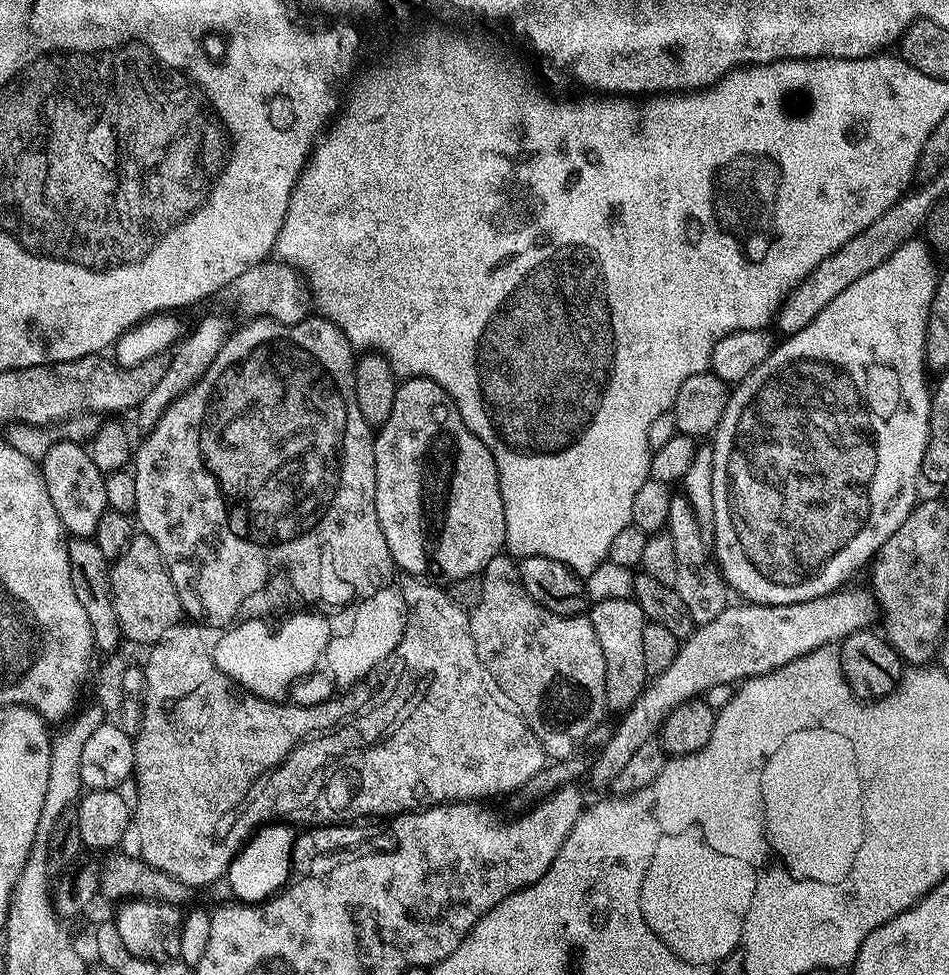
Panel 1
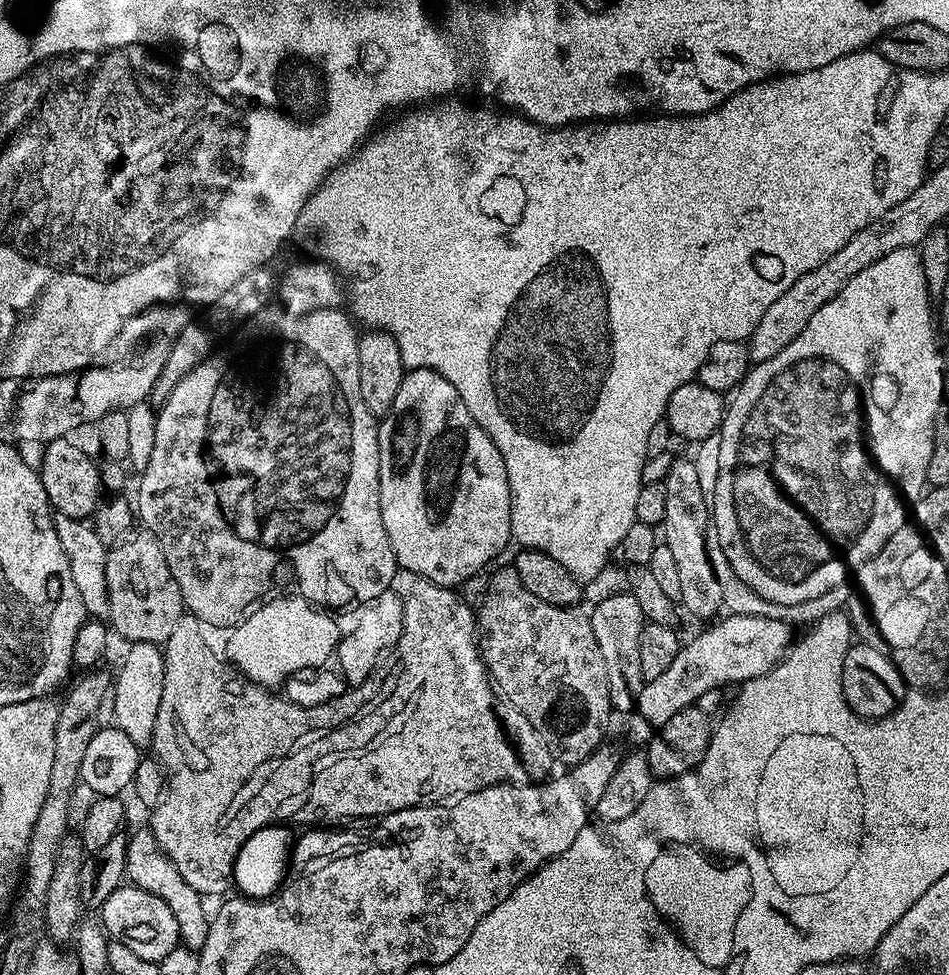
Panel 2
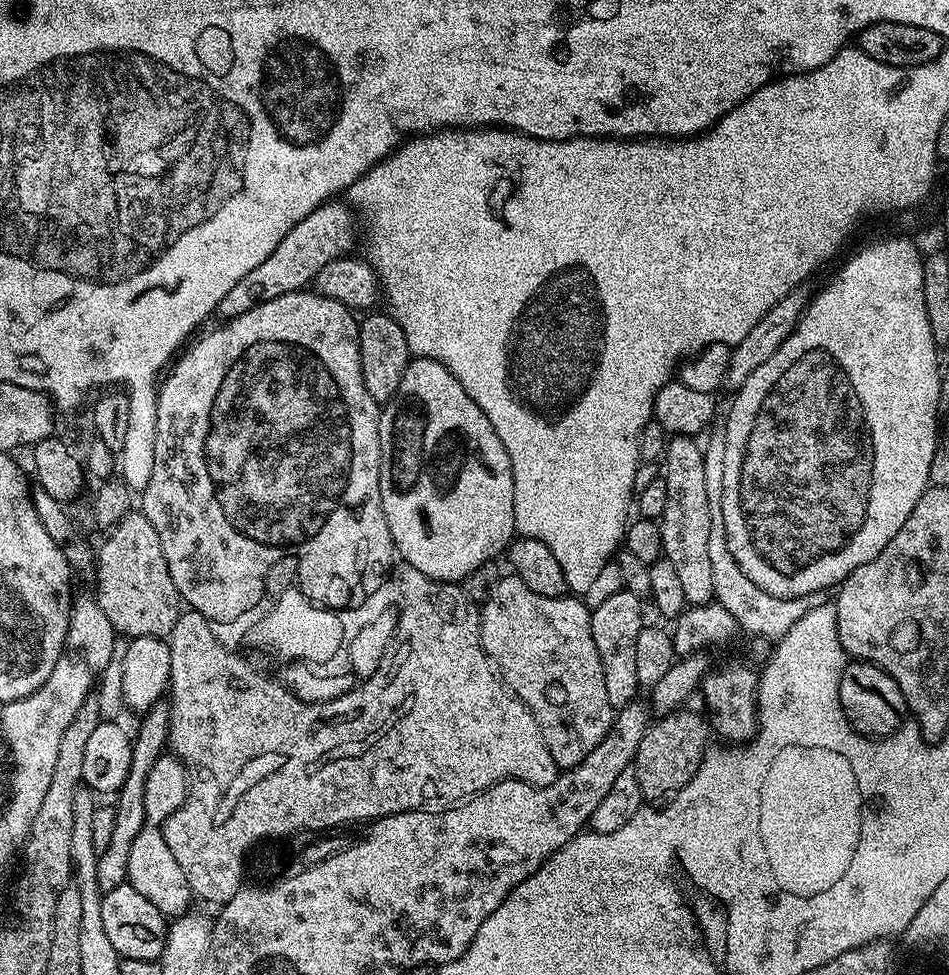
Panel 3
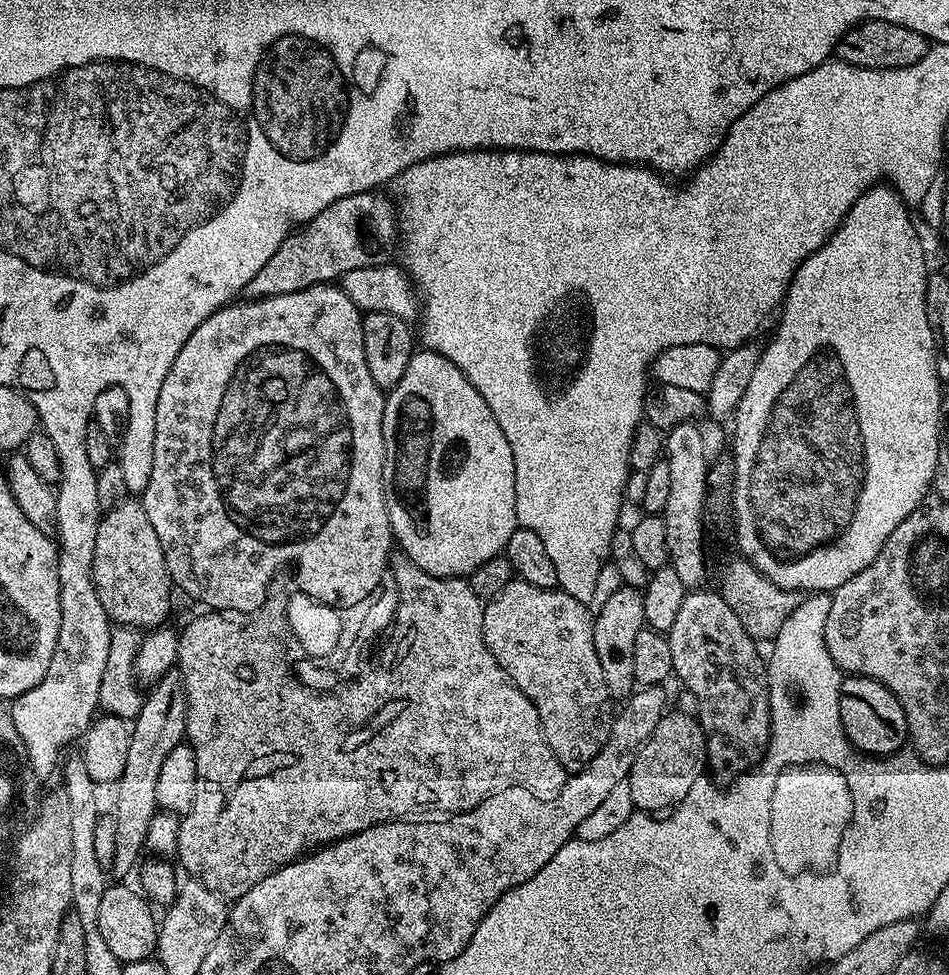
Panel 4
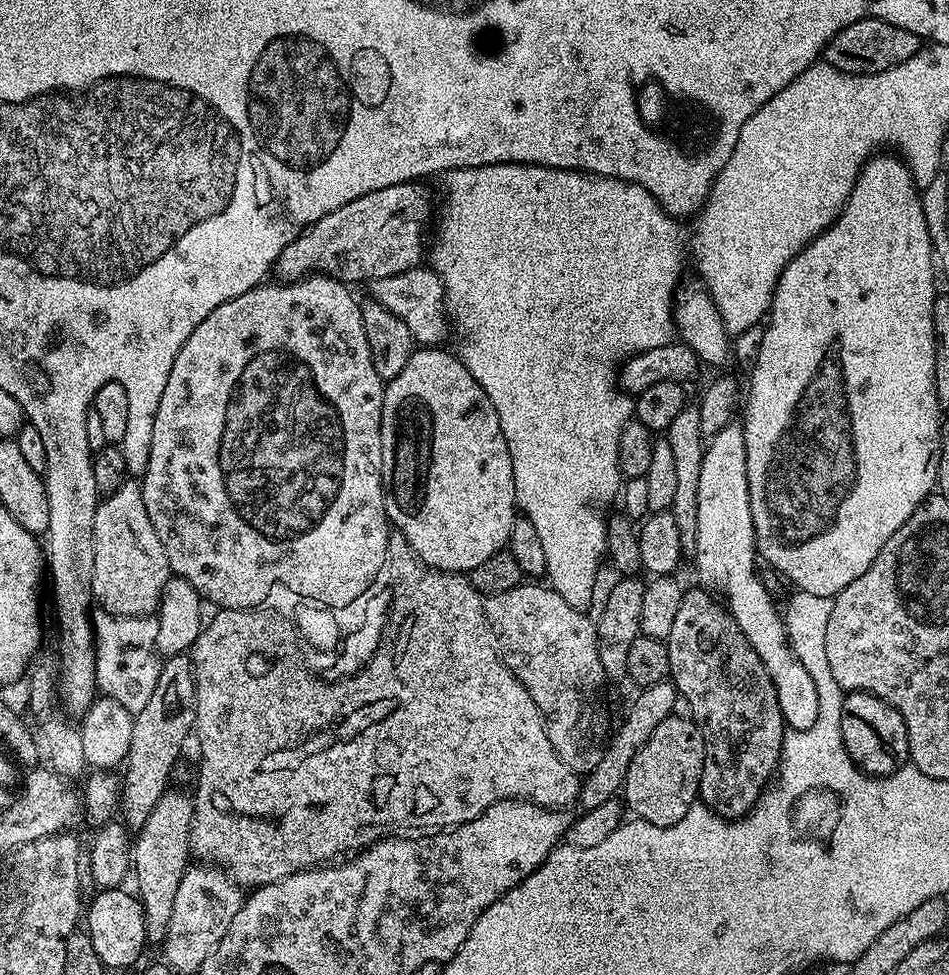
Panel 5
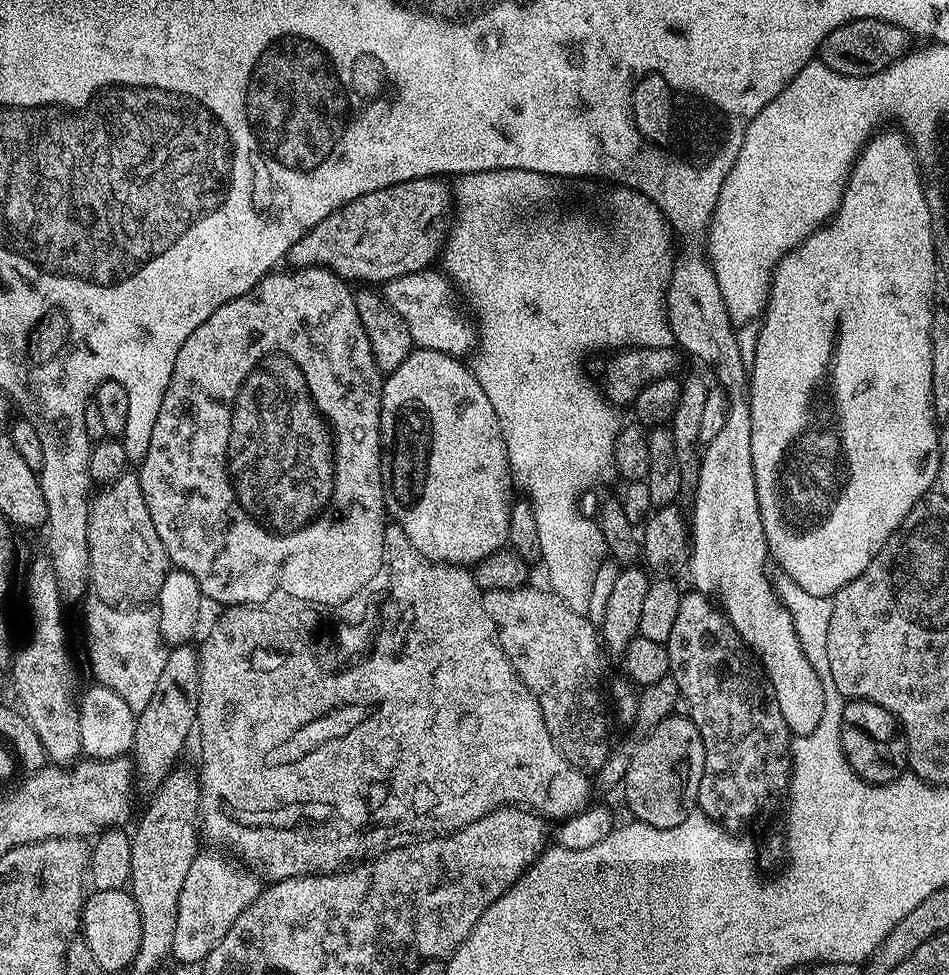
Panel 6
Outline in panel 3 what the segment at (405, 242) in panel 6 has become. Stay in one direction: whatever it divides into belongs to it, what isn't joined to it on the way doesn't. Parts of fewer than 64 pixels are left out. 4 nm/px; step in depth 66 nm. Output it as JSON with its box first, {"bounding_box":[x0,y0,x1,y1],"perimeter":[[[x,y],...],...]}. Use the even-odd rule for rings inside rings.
{"bounding_box":[218,202,358,321],"perimeter":[[[340,202],[321,204],[319,208],[306,214],[306,218],[302,218],[302,222],[298,222],[298,226],[294,226],[294,230],[290,230],[290,234],[286,234],[286,238],[282,238],[278,246],[274,246],[274,254],[270,254],[266,262],[254,266],[250,274],[243,276],[230,289],[230,294],[222,297],[218,309],[221,321],[246,314],[246,310],[261,302],[270,302],[270,298],[307,289],[330,261],[347,257],[351,253],[348,251],[356,244],[358,220],[347,203],[336,203]]]}

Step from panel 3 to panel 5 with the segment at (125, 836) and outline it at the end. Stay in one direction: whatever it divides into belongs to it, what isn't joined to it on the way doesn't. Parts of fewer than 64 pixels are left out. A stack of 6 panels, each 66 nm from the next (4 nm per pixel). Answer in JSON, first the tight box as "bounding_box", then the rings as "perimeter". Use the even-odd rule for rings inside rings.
{"bounding_box":[118,654,196,830],"perimeter":[[[181,654],[167,657],[161,663],[158,674],[157,686],[154,688],[146,706],[142,712],[134,716],[132,721],[132,733],[130,734],[130,750],[128,759],[123,765],[122,789],[120,791],[120,807],[118,809],[119,819],[125,828],[129,830],[139,830],[146,826],[146,818],[150,818],[150,810],[158,806],[158,798],[169,787],[168,778],[172,774],[172,767],[176,764],[176,759],[180,756],[180,751],[184,748],[184,743],[190,740],[190,733],[196,723],[196,678],[192,666],[191,655]]]}

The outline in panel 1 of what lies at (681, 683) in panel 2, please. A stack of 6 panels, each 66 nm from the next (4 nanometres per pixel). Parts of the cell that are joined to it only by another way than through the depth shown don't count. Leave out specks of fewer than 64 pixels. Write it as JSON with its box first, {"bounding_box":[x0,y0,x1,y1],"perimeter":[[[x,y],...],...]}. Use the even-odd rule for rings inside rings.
{"bounding_box":[592,590,865,786],"perimeter":[[[837,590],[829,595],[797,604],[736,602],[740,604],[733,603],[725,608],[714,621],[699,625],[691,636],[681,643],[674,662],[670,662],[670,666],[666,666],[662,674],[651,677],[638,702],[634,702],[634,706],[630,706],[630,710],[619,717],[620,725],[617,726],[616,733],[605,742],[604,749],[597,754],[596,761],[592,764],[592,772],[597,782],[604,786],[611,785],[612,780],[618,778],[619,772],[626,766],[626,762],[630,762],[630,758],[638,751],[638,746],[653,739],[669,714],[678,706],[682,706],[682,702],[697,699],[701,694],[708,694],[704,692],[710,691],[711,688],[720,688],[723,684],[735,685],[737,682],[748,680],[751,676],[770,674],[786,666],[786,662],[794,662],[794,658],[802,658],[826,644],[835,645],[845,640],[851,632],[861,631],[865,627],[864,600],[856,592],[844,591],[848,590]]]}

